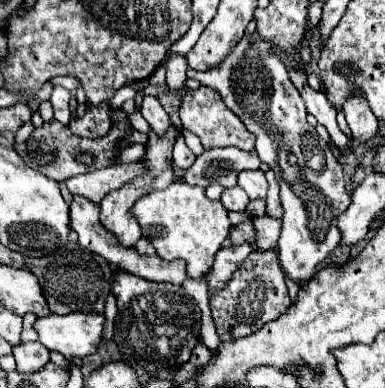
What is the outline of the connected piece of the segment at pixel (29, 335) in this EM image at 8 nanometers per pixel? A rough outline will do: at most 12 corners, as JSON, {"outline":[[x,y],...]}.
{"outline":[[24,315],[21,342],[36,341],[36,317]]}

